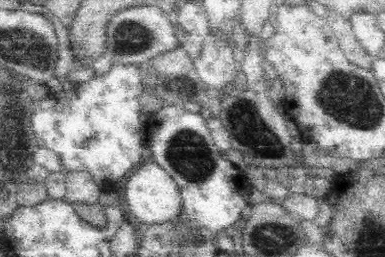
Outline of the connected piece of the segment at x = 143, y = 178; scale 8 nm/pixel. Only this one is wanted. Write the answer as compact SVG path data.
M148 160L145 164L139 164L134 172L129 173L126 178L125 200L131 214L147 226L170 221L179 212L181 206L177 183L173 181L165 169L152 160Z

